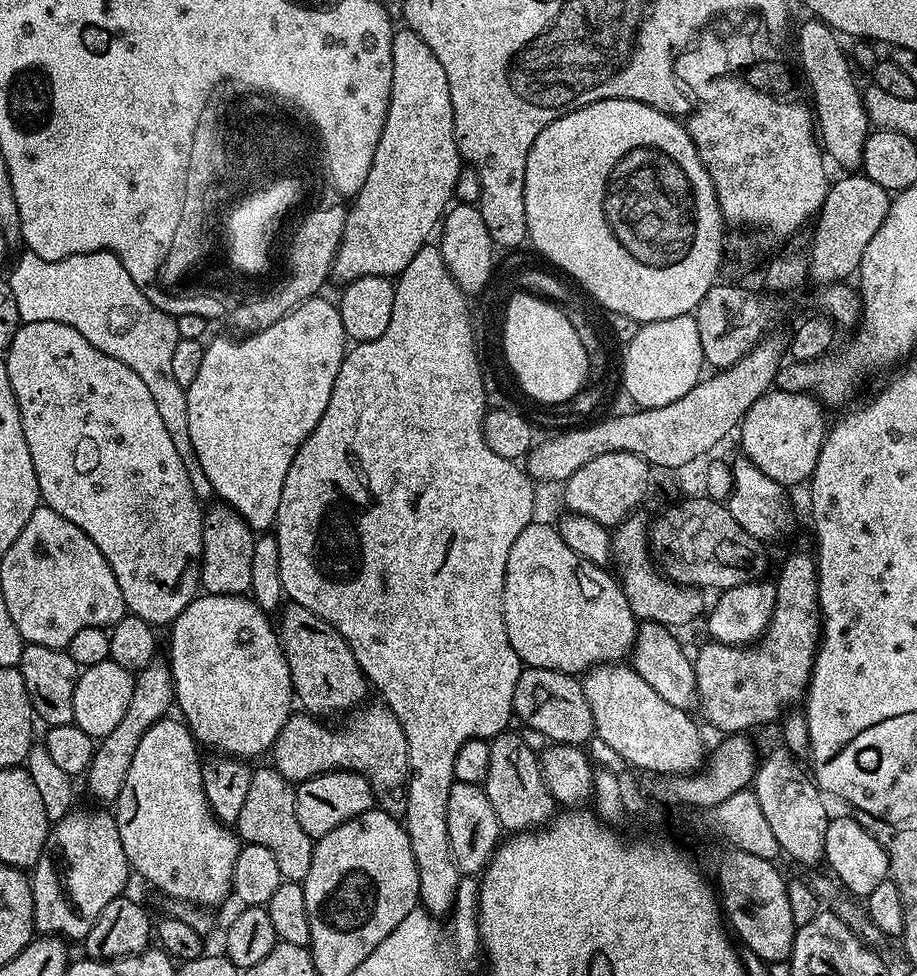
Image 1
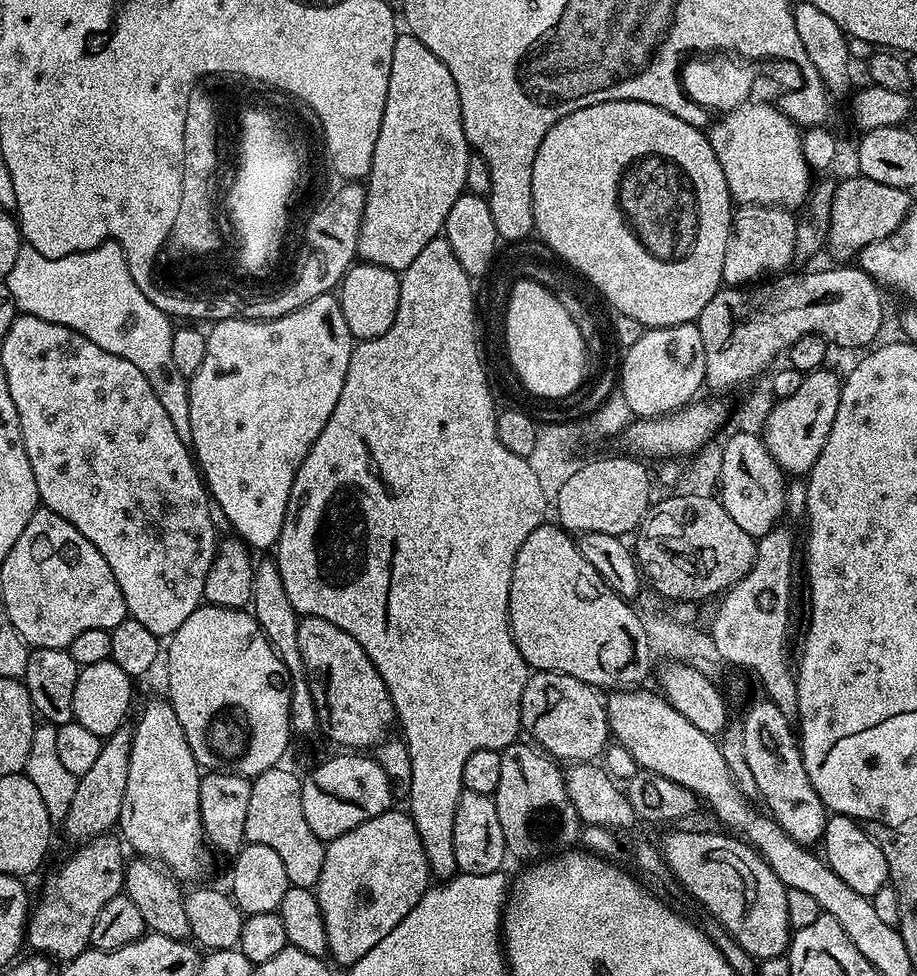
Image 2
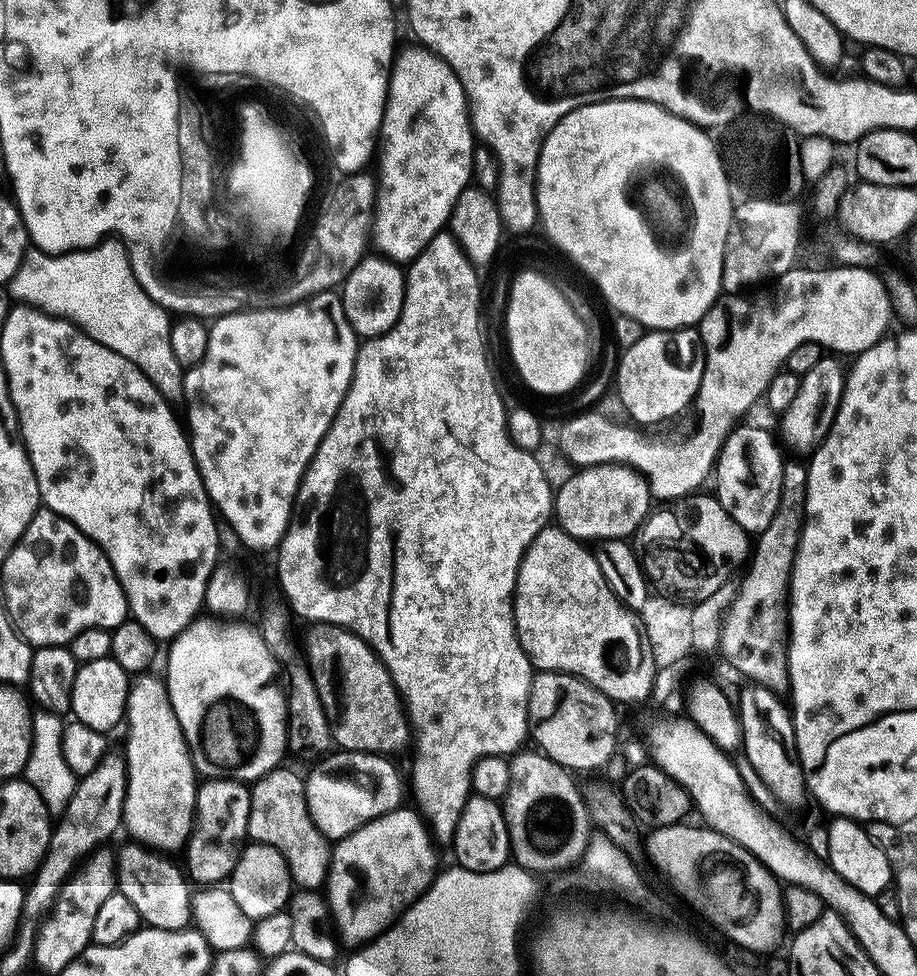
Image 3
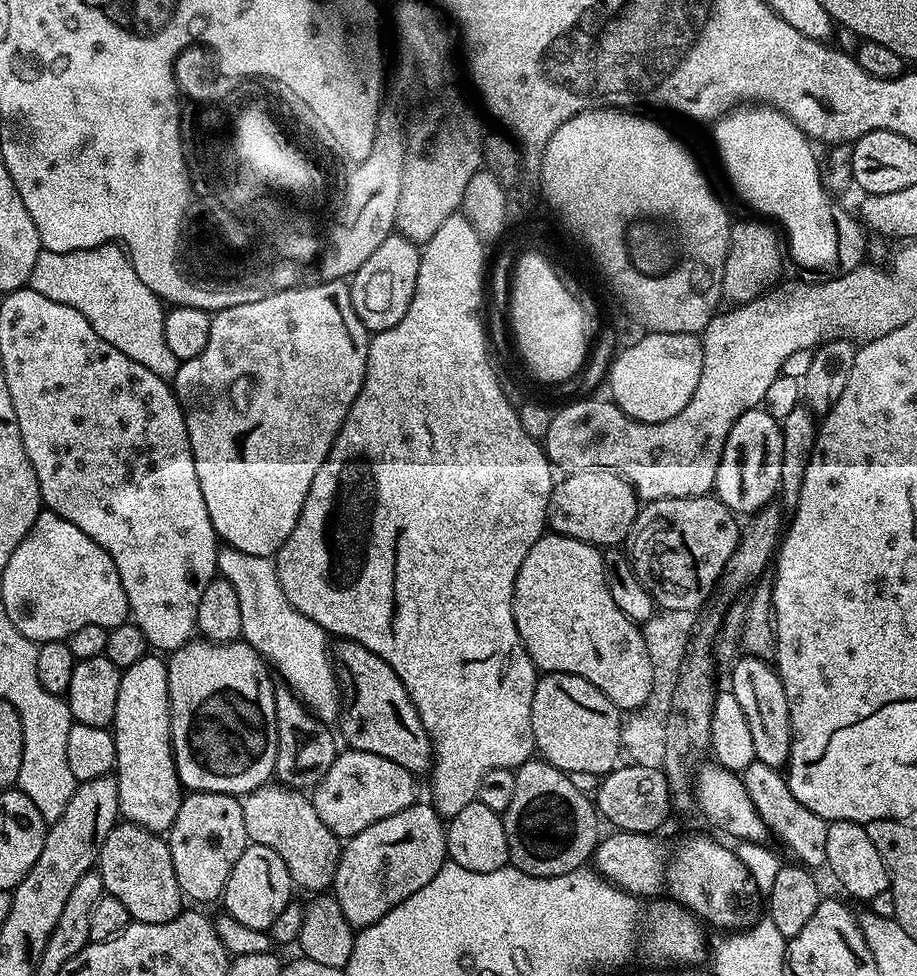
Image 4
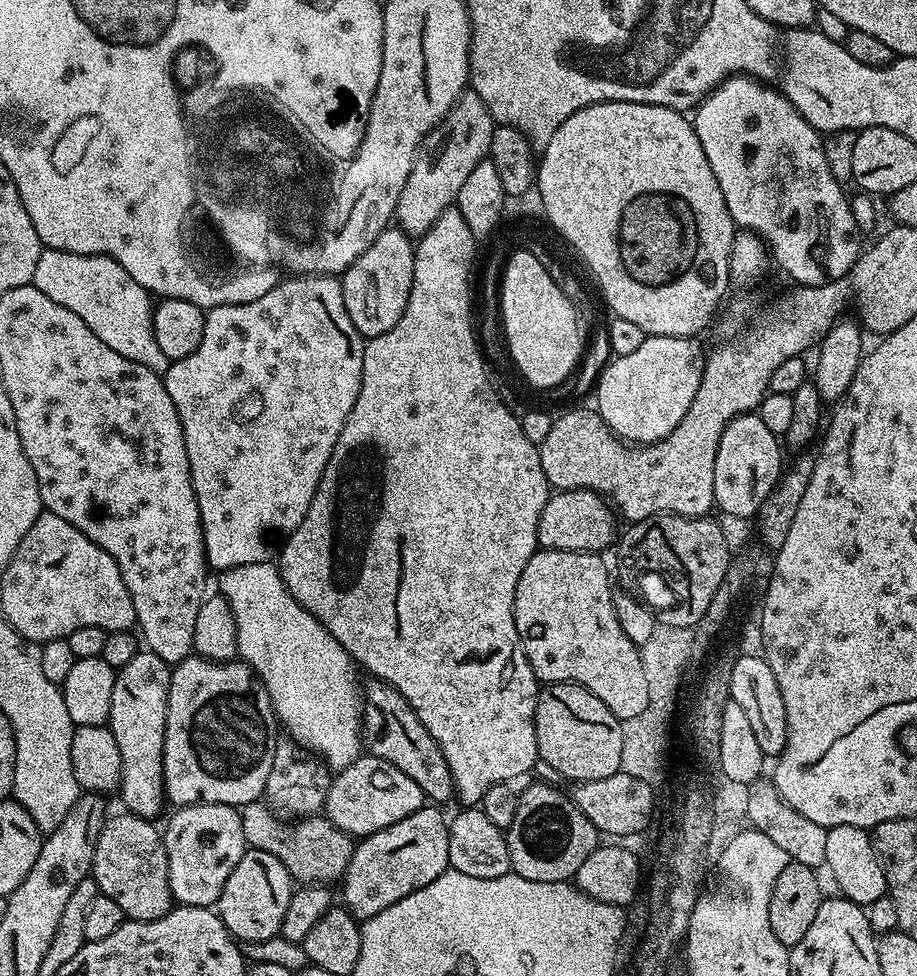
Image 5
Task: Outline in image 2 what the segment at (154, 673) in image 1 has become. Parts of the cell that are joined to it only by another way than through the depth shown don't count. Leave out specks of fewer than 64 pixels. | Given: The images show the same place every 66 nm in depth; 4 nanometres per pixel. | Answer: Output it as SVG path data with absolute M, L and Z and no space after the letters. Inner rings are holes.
M125 726L107 737L91 769L77 779L74 802L70 802L70 810L62 822L65 834L75 842L87 842L95 836L111 833L119 825L122 802L126 798L132 734L133 729Z

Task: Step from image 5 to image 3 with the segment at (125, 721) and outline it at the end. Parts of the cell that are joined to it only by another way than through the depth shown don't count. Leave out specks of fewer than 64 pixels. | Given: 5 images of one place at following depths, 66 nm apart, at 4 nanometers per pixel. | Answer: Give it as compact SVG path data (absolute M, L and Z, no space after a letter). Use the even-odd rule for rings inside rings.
M137 675L128 685L128 745L122 749L128 766L128 789L122 824L133 841L172 854L187 841L192 829L198 774L168 697L168 685L152 675Z

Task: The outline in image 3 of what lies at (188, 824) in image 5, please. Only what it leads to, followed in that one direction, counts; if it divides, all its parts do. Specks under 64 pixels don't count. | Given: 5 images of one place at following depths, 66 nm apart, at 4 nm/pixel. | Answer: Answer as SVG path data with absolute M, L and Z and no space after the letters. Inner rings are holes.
M205 779L197 787L192 829L188 833L182 859L186 875L193 885L216 886L231 877L240 851L248 840L251 793L247 783L236 780Z

